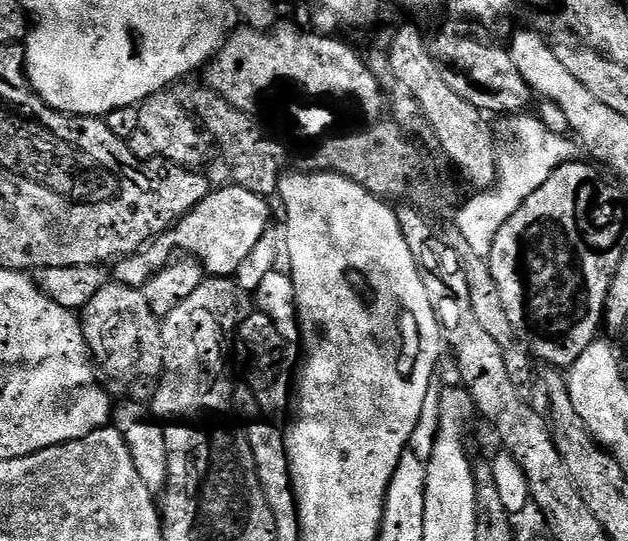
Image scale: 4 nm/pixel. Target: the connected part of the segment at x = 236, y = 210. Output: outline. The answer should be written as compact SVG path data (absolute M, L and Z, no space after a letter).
M238 186L230 187L216 187L192 212L185 214L162 236L156 236L150 244L131 256L122 257L114 265L114 279L130 288L142 288L147 279L170 264L176 254L186 254L198 260L208 277L234 277L237 266L241 266L241 262L249 258L253 246L261 242L268 228L272 227L273 220L271 208L267 205L270 204L268 197L258 196L253 194L253 190L245 190Z

